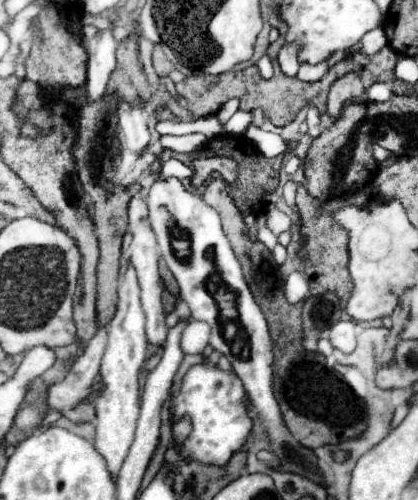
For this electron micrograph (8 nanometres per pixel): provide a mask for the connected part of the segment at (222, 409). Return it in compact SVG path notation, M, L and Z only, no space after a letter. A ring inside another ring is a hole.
M202 362L192 366L184 378L180 392L172 398L172 424L188 416L192 422L190 436L182 442L182 452L200 464L226 466L228 460L246 444L246 438L252 432L252 418L248 416L248 394L242 386L242 380L234 370L220 370L212 362Z

